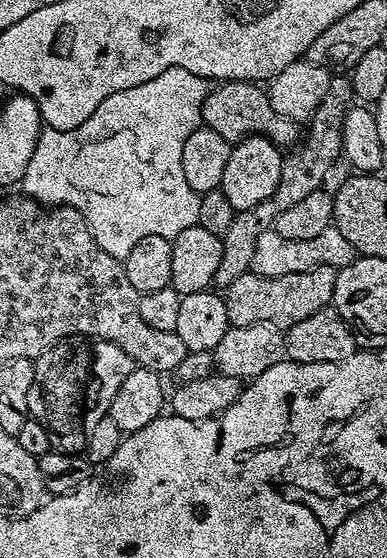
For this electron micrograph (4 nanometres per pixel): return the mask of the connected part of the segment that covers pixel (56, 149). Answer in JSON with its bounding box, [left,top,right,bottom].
[20,67,210,261]

